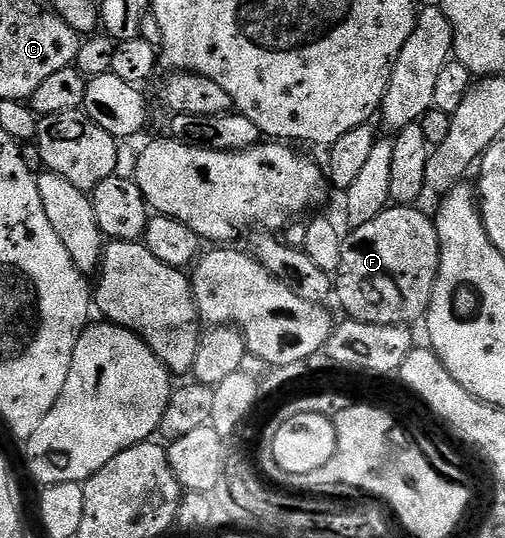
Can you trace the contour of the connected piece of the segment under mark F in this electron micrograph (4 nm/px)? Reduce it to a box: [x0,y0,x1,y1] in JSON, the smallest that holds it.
[332,204,440,326]

